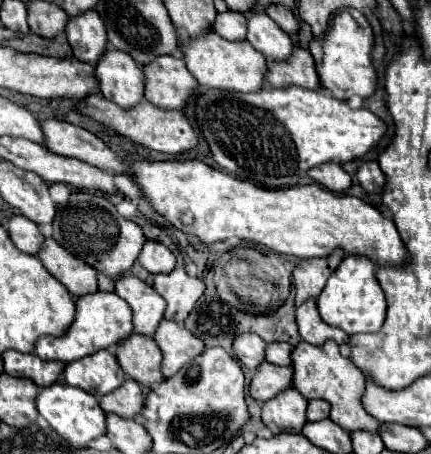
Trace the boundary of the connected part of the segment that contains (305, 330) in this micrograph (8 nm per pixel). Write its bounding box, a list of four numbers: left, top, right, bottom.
[295,299,349,345]

